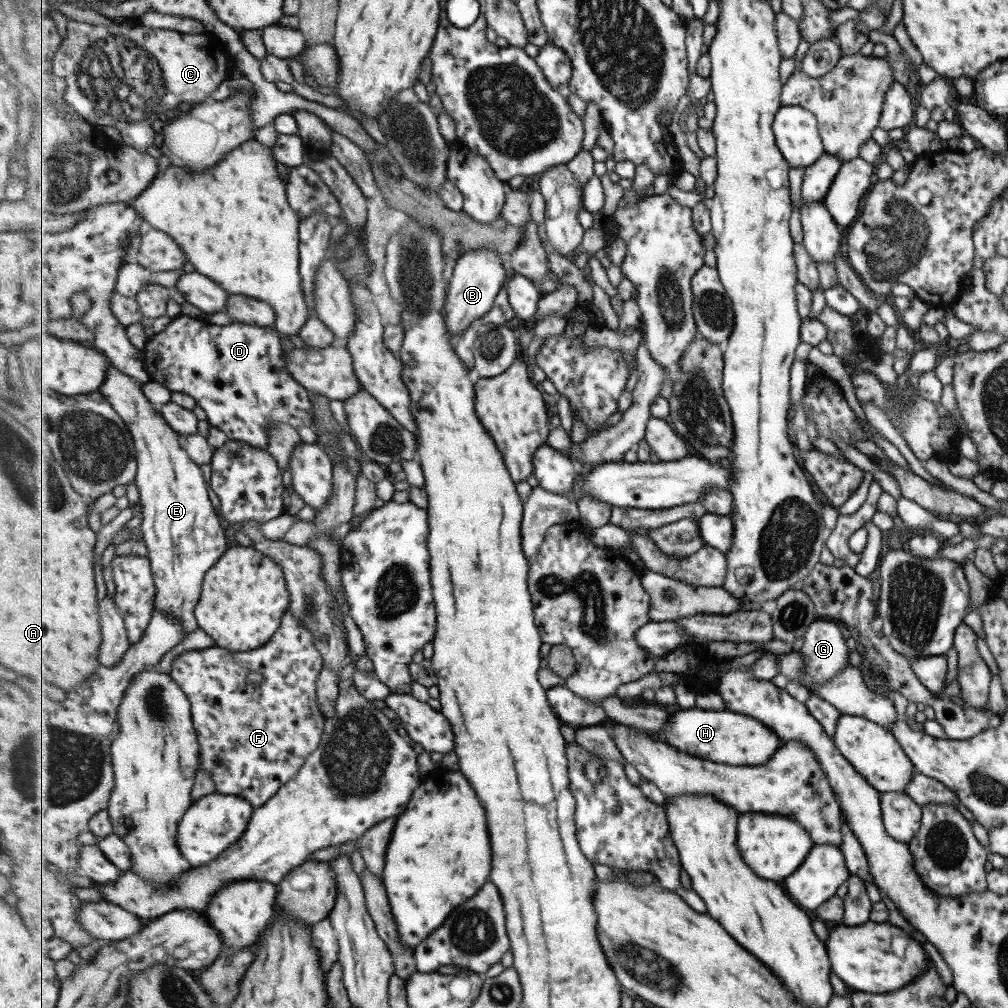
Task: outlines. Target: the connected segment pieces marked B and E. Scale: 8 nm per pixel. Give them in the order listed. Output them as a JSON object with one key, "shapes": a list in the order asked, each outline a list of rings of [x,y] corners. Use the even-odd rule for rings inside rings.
{"shapes":[[[[472,250],[457,260],[454,275],[449,281],[446,302],[447,326],[454,338],[459,338],[473,323],[489,314],[507,280],[508,272],[505,262],[501,260],[497,251]]],[[[110,362],[106,382],[100,391],[111,401],[115,410],[126,420],[135,440],[138,452],[138,475],[136,485],[140,491],[140,502],[143,505],[143,522],[140,526],[142,538],[148,549],[148,557],[158,587],[156,610],[172,614],[184,626],[184,632],[191,634],[200,628],[195,616],[195,609],[202,598],[202,586],[207,572],[218,564],[218,560],[230,549],[232,541],[224,519],[215,512],[211,504],[207,482],[203,470],[196,464],[187,450],[183,449],[177,433],[164,419],[159,407],[155,406],[143,392],[143,383],[134,380],[133,376],[119,369]]]]}

